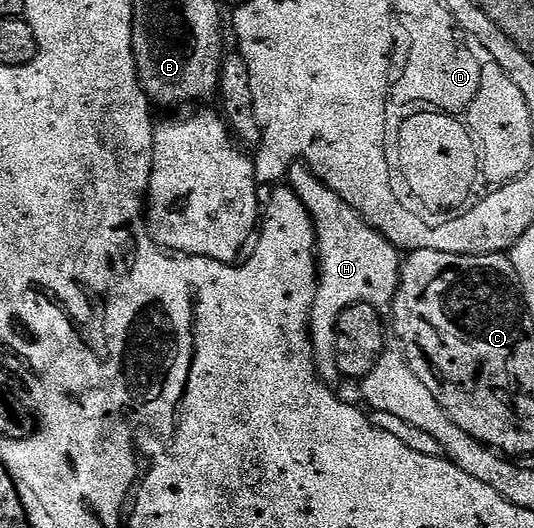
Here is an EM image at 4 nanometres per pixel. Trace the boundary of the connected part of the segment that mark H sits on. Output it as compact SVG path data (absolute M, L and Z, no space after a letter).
M298 164L287 175L288 189L295 191L303 200L303 204L317 225L317 250L319 253L319 287L317 303L313 305L311 337L314 347L325 354L332 355L335 350L335 327L342 310L351 306L367 304L378 308L392 307L397 287L401 284L402 251L388 242L378 230L371 227L361 218L361 214L336 194L330 186L313 170L304 164Z

